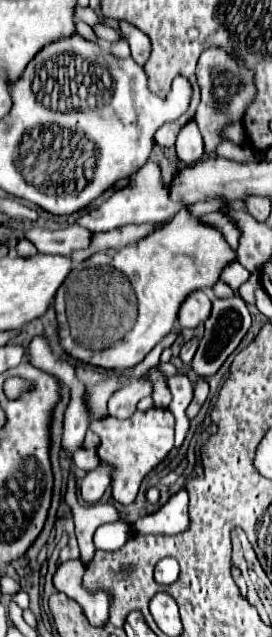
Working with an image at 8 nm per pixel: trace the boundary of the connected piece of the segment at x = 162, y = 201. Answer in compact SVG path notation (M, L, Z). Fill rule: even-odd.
M148 160L130 180L128 184L124 184L122 188L118 188L116 192L112 192L100 206L90 208L90 214L84 214L78 218L78 226L86 226L88 230L94 232L108 232L114 230L118 226L126 226L126 224L144 224L144 222L166 222L172 216L176 216L180 210L188 210L194 216L202 216L208 214L210 210L218 212L224 204L214 200L208 202L194 202L194 204L186 204L186 202L174 202L170 198L170 186L162 180L162 170L158 166L158 162Z

